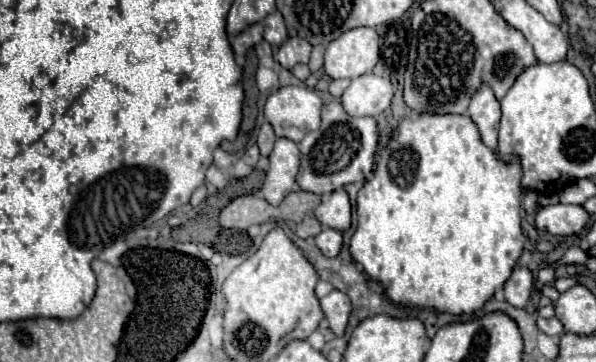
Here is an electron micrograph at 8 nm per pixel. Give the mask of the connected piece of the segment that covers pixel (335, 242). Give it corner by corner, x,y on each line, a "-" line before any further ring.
324,228
316,236
316,246
320,248
320,252
326,258
336,258
340,254
340,248
342,248
342,234
334,228

